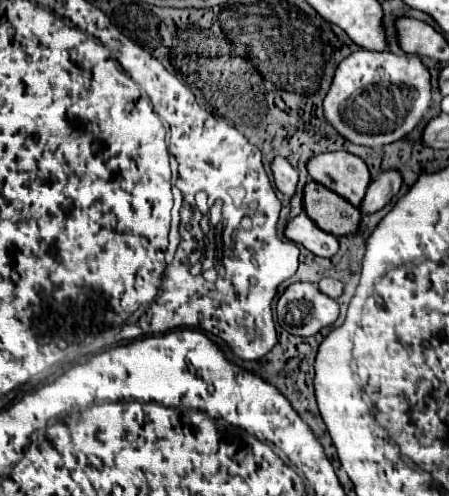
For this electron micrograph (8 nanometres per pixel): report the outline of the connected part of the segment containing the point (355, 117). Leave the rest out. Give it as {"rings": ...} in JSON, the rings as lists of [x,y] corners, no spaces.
{"rings":[[[360,49],[338,65],[332,89],[324,99],[324,115],[348,141],[382,147],[406,137],[420,123],[430,107],[430,97],[430,71],[420,57]]]}

